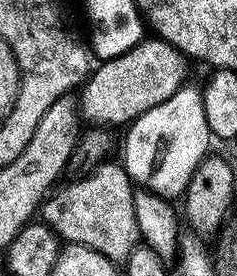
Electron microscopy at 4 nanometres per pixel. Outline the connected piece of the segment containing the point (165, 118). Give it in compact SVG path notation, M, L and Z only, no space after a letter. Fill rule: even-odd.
M182 85L164 104L156 104L156 108L141 114L125 131L126 147L120 162L127 176L134 184L167 200L173 199L173 194L186 193L194 170L211 149L212 135L204 116L202 90L190 85Z

